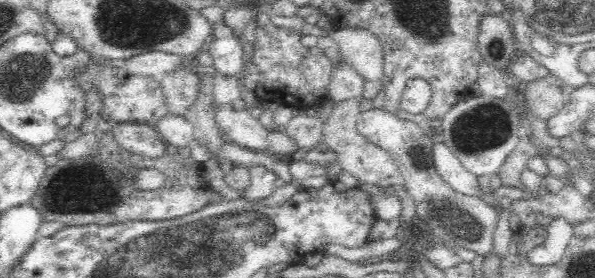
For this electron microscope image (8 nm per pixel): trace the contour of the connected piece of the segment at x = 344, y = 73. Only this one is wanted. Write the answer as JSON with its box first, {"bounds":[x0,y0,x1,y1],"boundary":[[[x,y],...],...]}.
{"bounds":[329,62,366,103],"boundary":[[[347,62],[335,65],[335,73],[329,85],[330,97],[335,103],[360,99],[363,96],[363,84],[366,82]]]}

